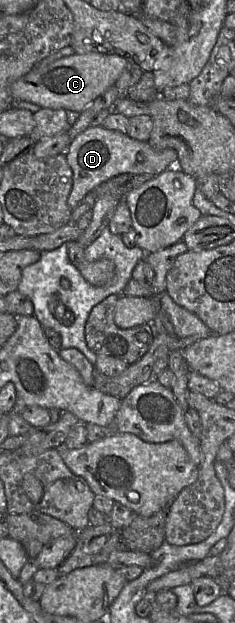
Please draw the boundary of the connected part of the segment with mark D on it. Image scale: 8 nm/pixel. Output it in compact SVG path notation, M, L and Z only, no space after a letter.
M103 126L88 127L70 143L66 160L73 173L73 185L68 206L74 210L85 196L101 183L120 174L159 175L178 164L174 149L154 150L148 142L138 141L119 131Z

